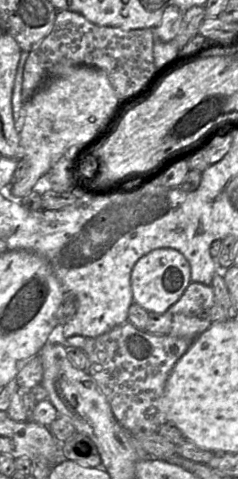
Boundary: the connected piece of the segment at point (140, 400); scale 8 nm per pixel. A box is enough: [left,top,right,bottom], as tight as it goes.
[64,322,195,435]

